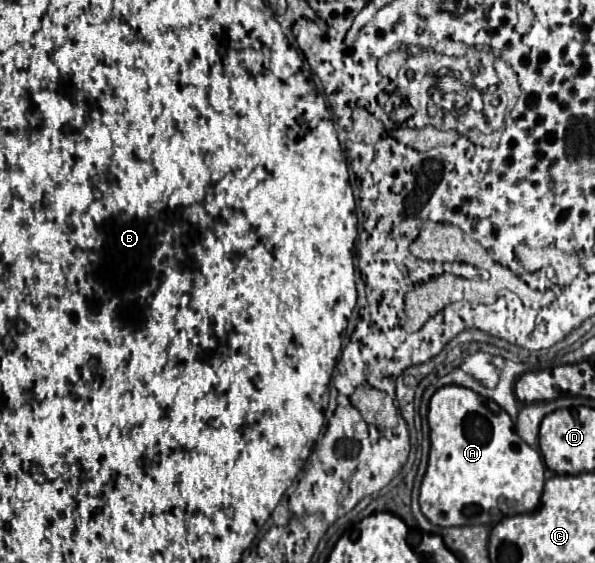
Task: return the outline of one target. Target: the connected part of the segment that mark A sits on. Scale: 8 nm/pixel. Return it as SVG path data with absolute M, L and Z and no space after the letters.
M443 386L429 400L429 464L419 490L419 504L425 518L435 526L469 526L481 524L491 528L505 516L531 512L539 506L543 484L545 484L545 464L537 450L527 446L513 428L513 422L505 410L501 410L489 398L481 398L463 386Z

